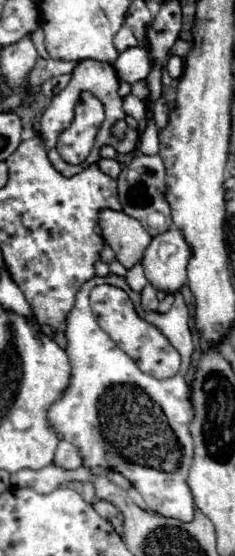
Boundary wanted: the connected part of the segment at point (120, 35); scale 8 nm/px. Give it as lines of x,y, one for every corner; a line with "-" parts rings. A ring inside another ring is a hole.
121,27
121,29
117,31
113,43
115,43
115,47
117,47
119,53
125,51
125,49
129,49
129,47
137,47
137,39
135,39
135,35
133,35
127,27

